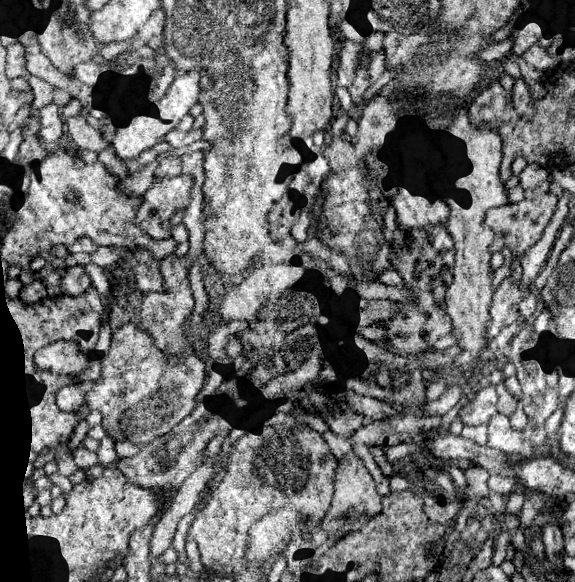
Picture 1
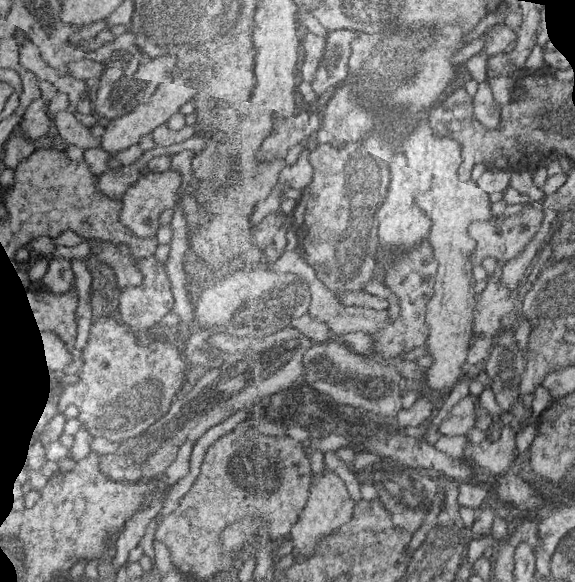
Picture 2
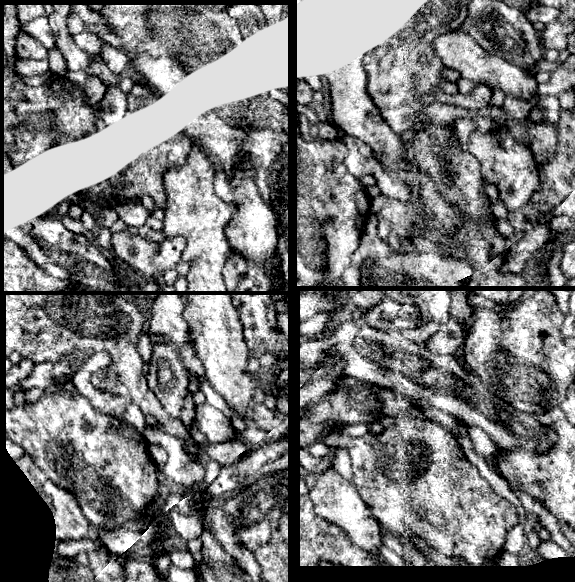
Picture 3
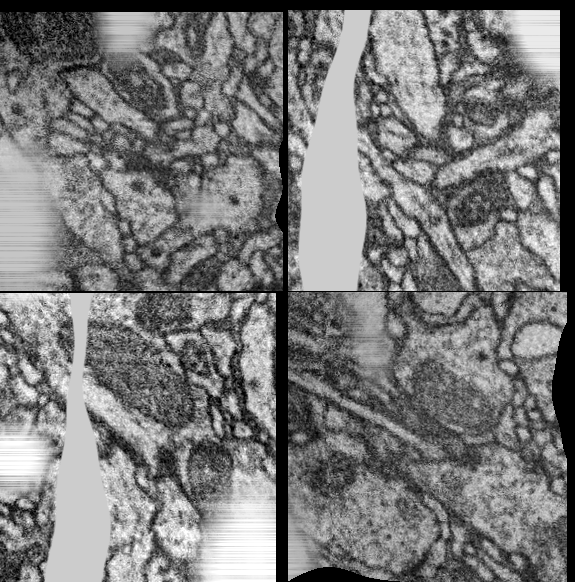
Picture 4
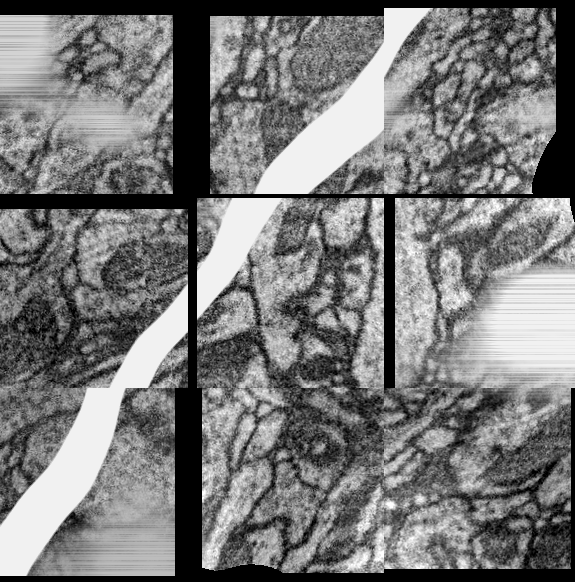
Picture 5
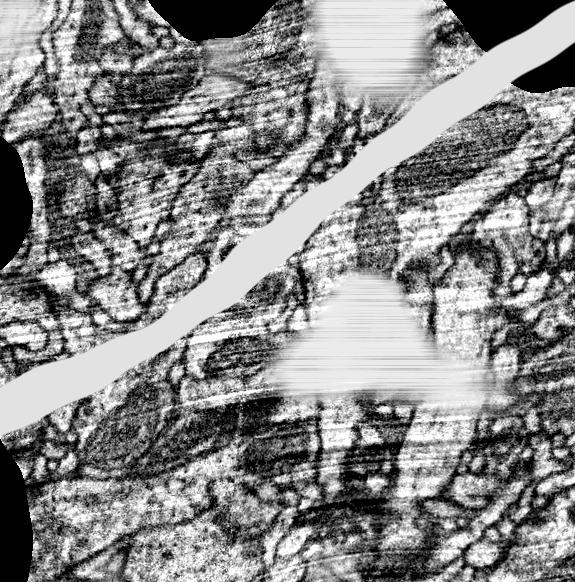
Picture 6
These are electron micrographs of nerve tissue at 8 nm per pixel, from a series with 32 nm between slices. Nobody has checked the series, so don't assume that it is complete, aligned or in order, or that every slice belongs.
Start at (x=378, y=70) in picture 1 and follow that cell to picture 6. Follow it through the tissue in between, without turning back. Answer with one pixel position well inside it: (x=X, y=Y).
(x=380, y=102)

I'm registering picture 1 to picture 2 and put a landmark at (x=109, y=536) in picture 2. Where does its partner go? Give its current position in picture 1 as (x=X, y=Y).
(x=139, y=539)

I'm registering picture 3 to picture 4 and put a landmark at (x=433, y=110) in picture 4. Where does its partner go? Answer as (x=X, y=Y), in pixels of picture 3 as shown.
(x=246, y=392)

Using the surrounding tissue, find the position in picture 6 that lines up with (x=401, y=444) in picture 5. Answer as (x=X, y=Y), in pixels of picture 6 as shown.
(x=450, y=555)

